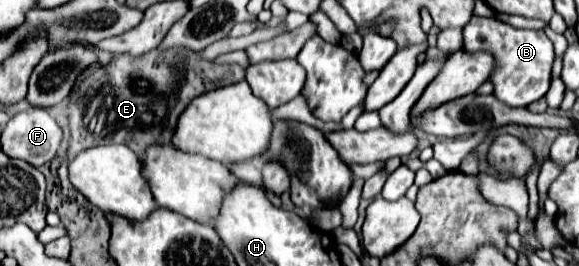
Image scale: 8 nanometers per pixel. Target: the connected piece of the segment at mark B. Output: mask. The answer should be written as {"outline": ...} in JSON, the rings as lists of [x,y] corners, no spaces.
{"outline":[[[473,16],[463,28],[463,50],[489,52],[495,58],[495,68],[489,76],[493,96],[507,106],[527,106],[545,96],[551,82],[553,44],[543,30],[517,30],[497,18]]]}

